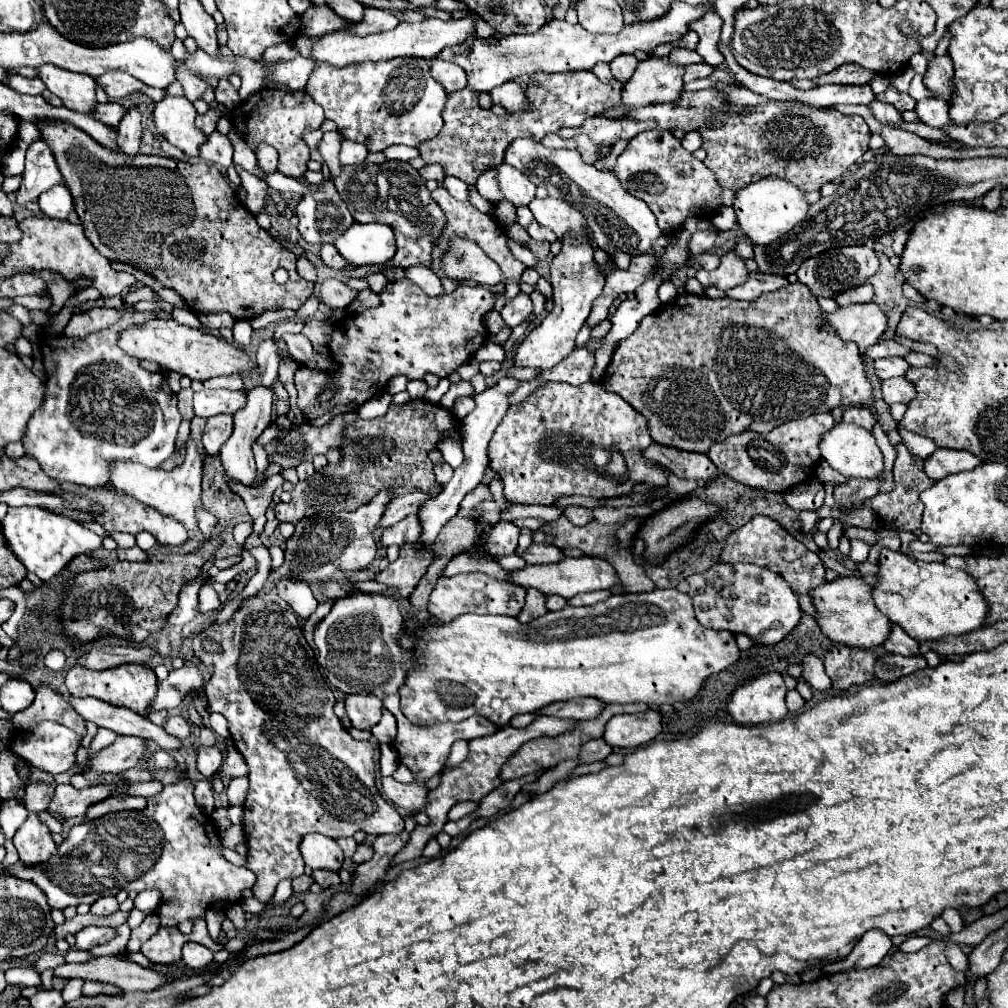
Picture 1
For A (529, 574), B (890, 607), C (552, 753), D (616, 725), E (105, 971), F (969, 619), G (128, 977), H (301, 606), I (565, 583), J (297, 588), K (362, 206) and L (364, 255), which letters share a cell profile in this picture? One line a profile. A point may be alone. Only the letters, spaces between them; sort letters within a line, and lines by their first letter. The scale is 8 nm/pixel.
A I
B F
C
D
E G
H J
K
L

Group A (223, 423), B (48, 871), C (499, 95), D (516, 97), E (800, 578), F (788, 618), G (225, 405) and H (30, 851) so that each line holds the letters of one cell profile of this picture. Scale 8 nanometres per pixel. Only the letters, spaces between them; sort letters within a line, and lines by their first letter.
A
B
C D
E
F
G
H

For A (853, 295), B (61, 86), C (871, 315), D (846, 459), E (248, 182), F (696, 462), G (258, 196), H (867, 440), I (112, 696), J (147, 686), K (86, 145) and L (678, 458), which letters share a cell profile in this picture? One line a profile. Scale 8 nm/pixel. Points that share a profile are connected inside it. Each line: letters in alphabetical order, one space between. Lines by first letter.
A
B
C
D H
E G
F L
I J
K

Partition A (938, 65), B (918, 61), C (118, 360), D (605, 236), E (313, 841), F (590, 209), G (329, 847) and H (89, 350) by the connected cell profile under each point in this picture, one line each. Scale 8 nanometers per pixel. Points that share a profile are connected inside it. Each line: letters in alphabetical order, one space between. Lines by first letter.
A
B
C H
D F
E G

